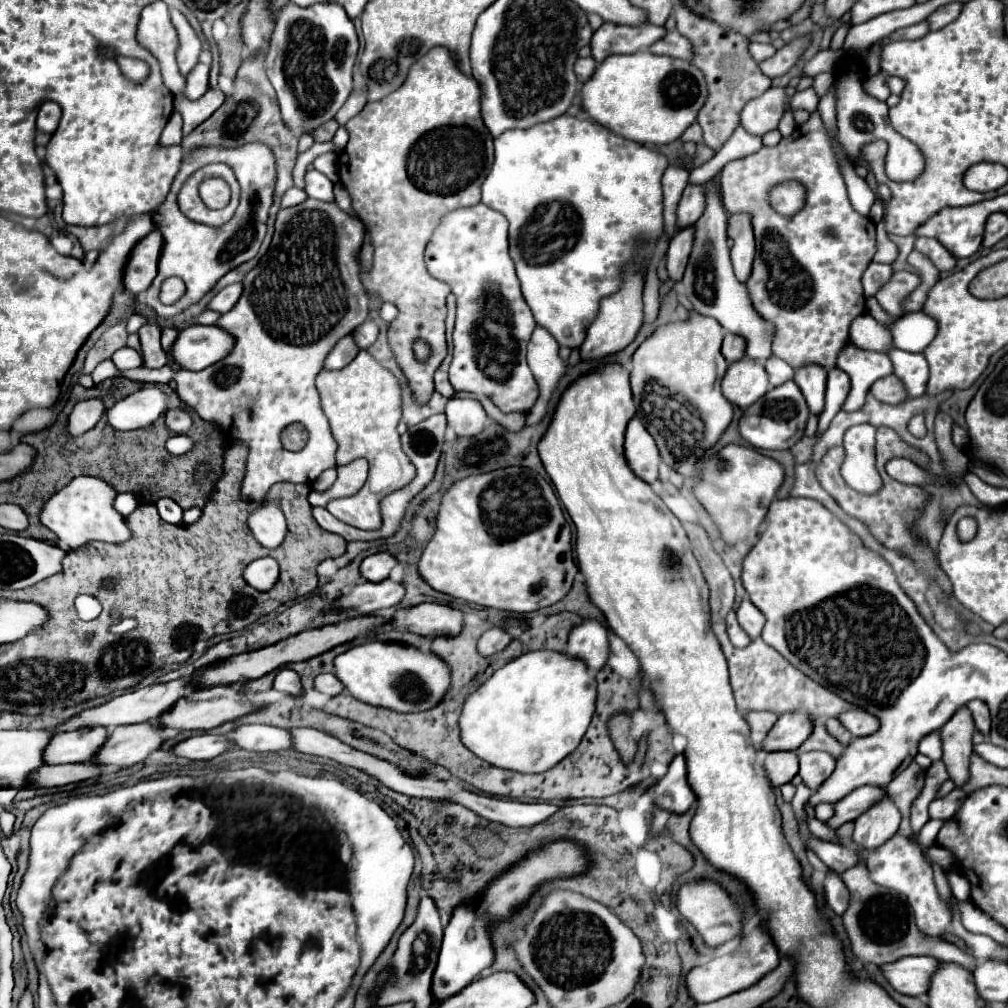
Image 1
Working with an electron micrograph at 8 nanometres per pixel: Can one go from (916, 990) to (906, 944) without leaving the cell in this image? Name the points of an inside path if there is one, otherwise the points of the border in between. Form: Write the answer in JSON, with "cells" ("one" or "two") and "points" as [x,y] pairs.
{"cells":"two","points":[[878,966],[884,965],[884,963],[887,962],[894,962],[895,960],[898,960],[899,958],[904,958],[905,956],[930,956],[940,961]]}

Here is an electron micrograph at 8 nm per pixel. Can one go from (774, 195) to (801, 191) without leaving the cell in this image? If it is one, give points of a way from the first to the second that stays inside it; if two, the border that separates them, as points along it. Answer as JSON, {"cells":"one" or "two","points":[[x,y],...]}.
{"cells":"one","points":[[788,193]]}

